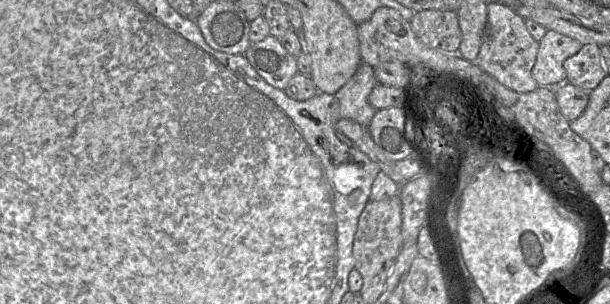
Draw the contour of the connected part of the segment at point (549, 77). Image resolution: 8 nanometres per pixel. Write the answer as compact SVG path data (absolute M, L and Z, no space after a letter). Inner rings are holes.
M547 30L539 42L539 51L532 75L539 86L561 86L567 81L564 61L575 55L582 44L554 30Z

